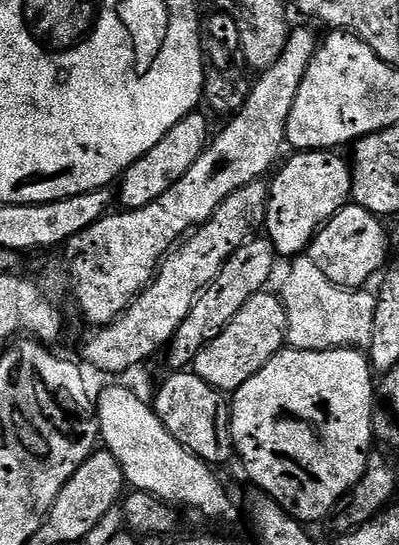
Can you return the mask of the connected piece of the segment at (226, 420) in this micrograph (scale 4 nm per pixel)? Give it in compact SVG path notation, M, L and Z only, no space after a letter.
M175 371L159 385L155 393L153 408L157 419L194 457L199 457L212 467L226 463L236 456L231 434L231 407L228 398L215 389L205 379L193 371Z

